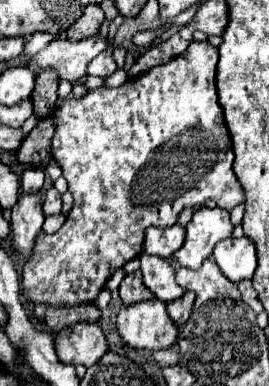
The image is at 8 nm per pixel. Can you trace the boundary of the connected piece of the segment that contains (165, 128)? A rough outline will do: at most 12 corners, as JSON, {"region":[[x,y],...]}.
{"region":[[218,48],[54,114],[74,194],[22,292],[92,304],[184,208],[244,192]]}

